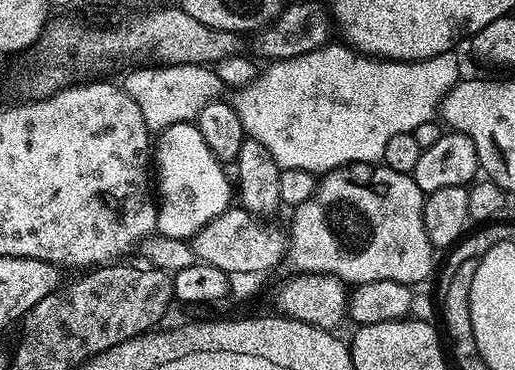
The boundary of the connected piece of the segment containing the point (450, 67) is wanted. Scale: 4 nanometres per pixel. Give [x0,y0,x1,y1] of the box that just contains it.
[231,42,461,172]

